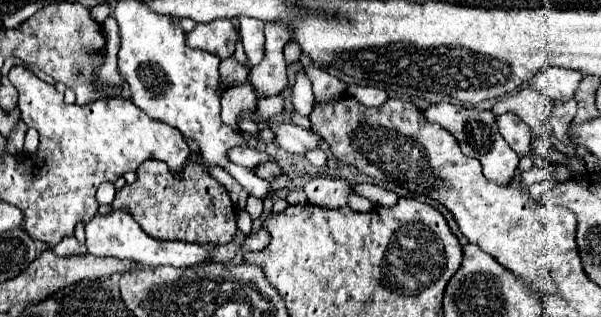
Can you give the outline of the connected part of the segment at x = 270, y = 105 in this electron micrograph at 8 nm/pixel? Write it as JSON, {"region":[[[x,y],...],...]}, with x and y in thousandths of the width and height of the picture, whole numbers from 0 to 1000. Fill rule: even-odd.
{"region":[[[466,303],[436,309],[436,315],[429,315],[429,353],[433,353],[439,372],[453,372],[456,360],[466,353],[466,322],[469,322]]]}

